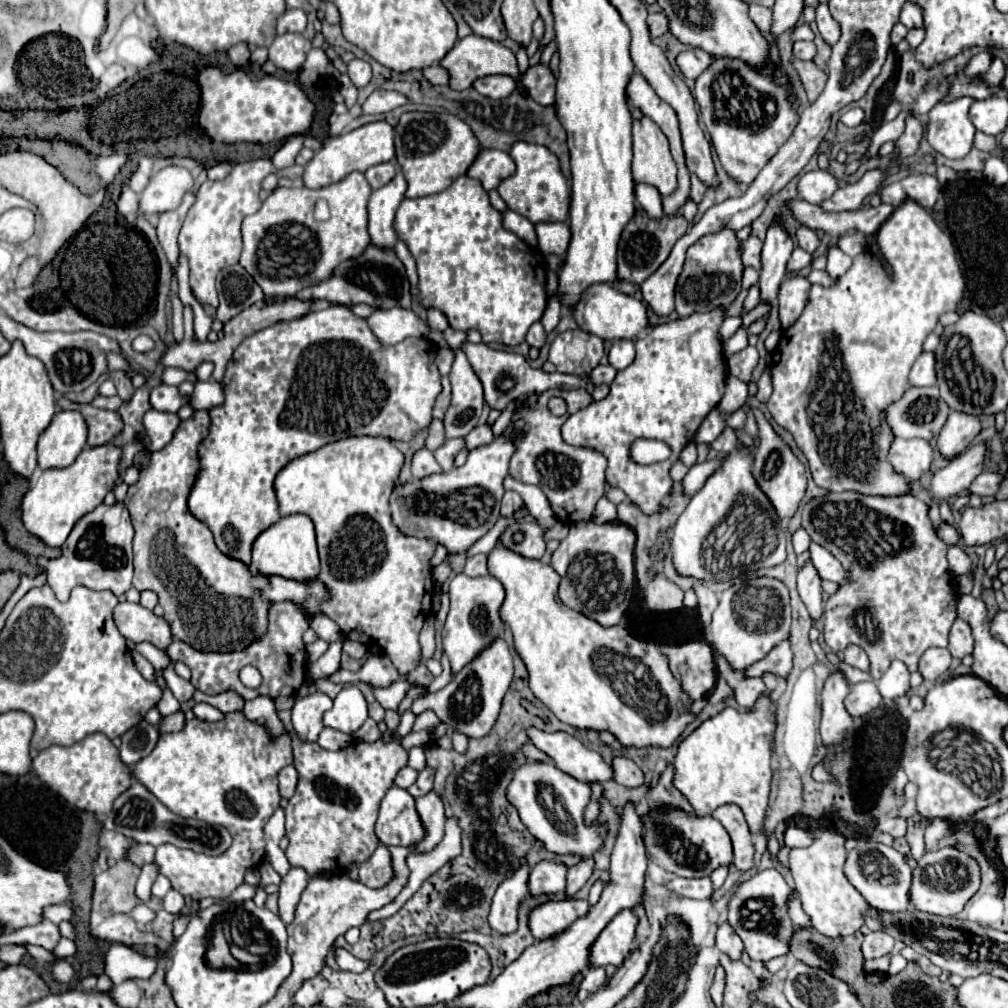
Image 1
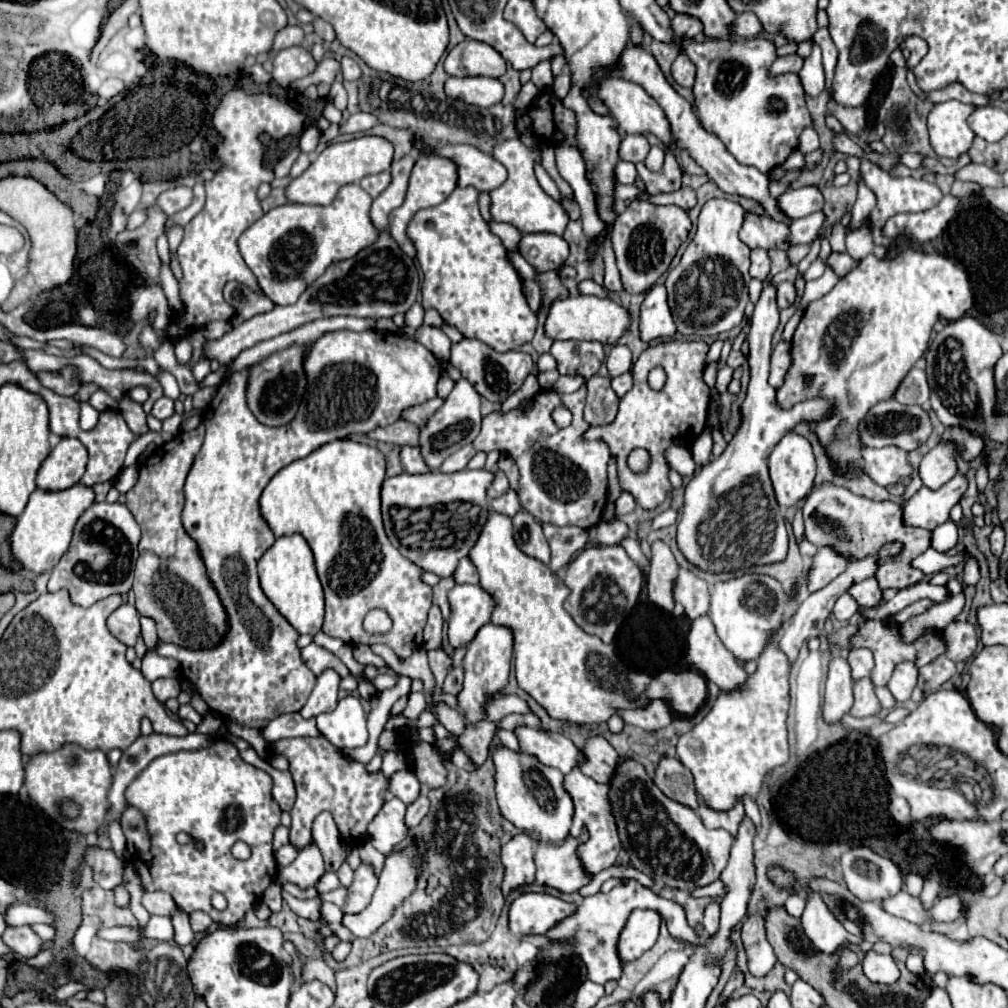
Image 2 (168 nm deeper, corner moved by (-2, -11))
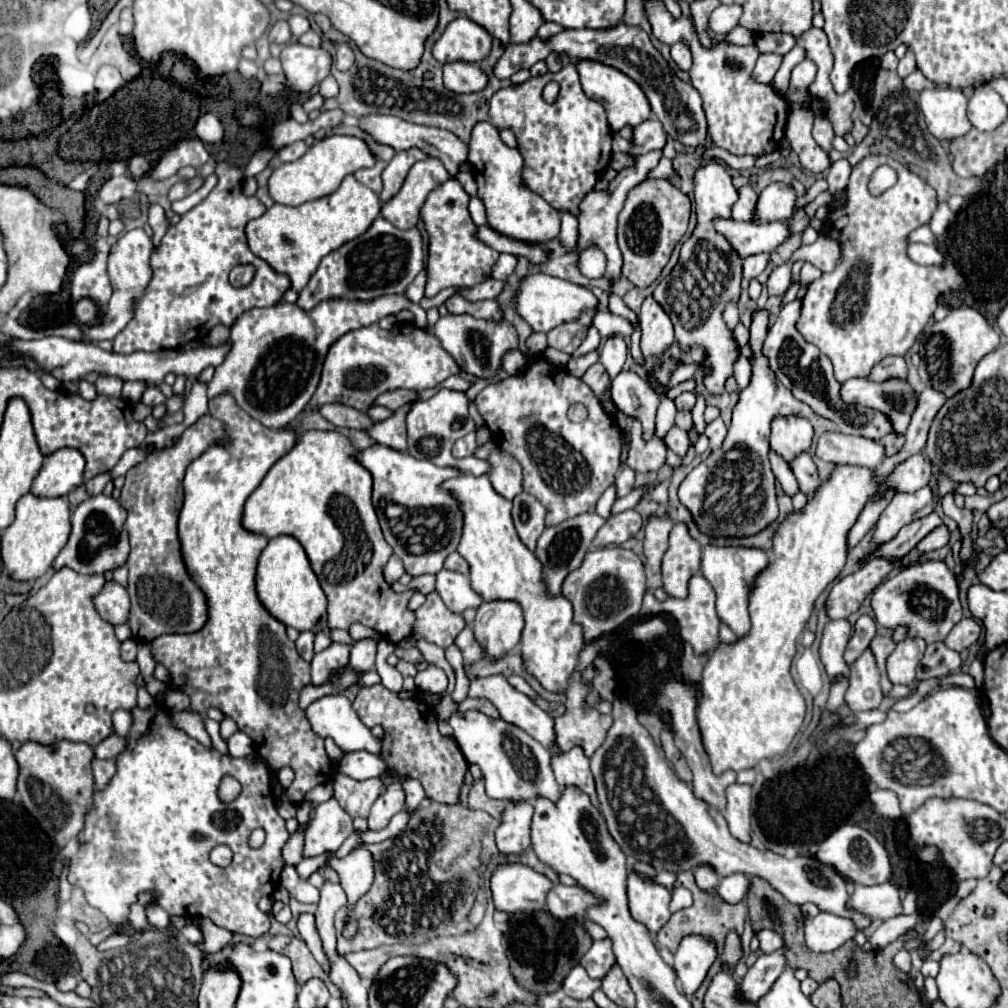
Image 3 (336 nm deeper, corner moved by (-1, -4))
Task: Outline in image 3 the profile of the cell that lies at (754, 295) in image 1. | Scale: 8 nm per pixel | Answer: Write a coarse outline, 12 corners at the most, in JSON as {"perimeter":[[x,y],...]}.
{"perimeter":[[741,354],[734,363],[733,376],[741,391],[749,384],[751,365]]}

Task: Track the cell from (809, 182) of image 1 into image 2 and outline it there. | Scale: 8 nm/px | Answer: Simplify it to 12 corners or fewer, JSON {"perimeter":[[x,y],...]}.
{"perimeter":[[816,187],[788,189],[776,199],[782,215],[816,213],[824,197]]}

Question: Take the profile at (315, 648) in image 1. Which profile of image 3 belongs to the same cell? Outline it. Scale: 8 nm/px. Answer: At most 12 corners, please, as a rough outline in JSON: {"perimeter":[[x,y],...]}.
{"perimeter":[[301,632],[295,640],[297,652],[303,660],[311,662],[313,632]]}

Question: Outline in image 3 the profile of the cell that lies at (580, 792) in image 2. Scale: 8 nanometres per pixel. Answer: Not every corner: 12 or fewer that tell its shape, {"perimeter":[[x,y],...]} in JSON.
{"perimeter":[[581,748],[553,756],[555,780],[579,788],[599,808],[589,758]]}

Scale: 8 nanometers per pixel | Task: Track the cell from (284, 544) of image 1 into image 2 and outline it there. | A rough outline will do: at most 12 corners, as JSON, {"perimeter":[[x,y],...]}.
{"perimeter":[[302,535],[258,561],[264,595],[298,633],[322,629],[324,593]]}

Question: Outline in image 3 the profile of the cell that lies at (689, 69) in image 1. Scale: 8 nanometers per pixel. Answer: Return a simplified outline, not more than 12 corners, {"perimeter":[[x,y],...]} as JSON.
{"perimeter":[[683,42],[671,46],[671,58],[681,70],[691,68],[691,52]]}

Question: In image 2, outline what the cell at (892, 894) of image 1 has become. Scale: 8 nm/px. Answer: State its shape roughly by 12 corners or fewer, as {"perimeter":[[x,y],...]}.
{"perimeter":[[870,847],[842,853],[848,889],[880,901],[902,889],[900,869]]}

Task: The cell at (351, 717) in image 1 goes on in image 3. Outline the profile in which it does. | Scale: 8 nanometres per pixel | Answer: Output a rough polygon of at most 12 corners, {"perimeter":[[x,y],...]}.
{"perimeter":[[345,694],[307,708],[313,732],[343,752],[381,752]]}

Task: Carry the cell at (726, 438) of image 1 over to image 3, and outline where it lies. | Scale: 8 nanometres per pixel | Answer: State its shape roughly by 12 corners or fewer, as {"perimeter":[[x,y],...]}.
{"perimeter":[[721,418],[705,426],[711,450],[719,448],[727,436]]}

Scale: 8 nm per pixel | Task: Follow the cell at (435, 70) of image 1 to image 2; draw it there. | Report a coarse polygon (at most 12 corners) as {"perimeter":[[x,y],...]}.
{"perimeter":[[448,77],[446,95],[478,107],[504,97],[492,77]]}

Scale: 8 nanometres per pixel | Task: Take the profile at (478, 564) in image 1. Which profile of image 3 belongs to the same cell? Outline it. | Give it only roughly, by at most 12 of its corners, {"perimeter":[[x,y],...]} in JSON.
{"perimeter":[[457,552],[449,554],[445,568],[469,574],[469,564]]}

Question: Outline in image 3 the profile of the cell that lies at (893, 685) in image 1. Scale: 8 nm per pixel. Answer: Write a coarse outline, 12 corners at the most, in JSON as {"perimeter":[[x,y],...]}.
{"perimeter":[[907,638],[887,658],[893,684],[915,684],[927,642]]}

